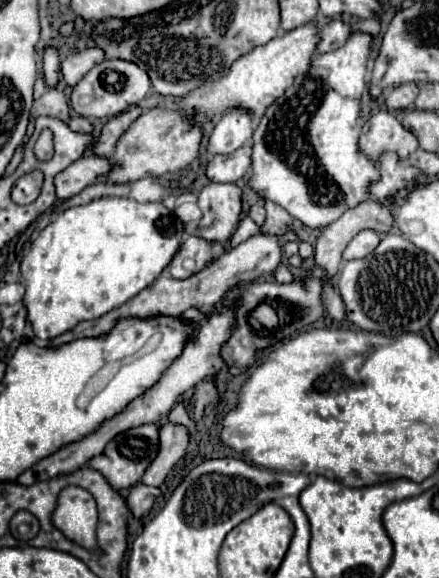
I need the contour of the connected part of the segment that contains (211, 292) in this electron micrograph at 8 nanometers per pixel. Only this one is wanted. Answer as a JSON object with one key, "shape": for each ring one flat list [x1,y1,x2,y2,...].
{"shape":[[290,231,286,233,284,237,274,237,274,235,254,235,250,239,246,239,244,243,240,243,238,247,230,249,228,253,224,253,220,259,212,261,210,265,206,265,200,273,184,279,184,281,178,281,178,279,172,279,172,277,160,277,154,285,150,285,148,289,144,289,142,293,138,293,134,299,130,299,128,303,124,303,122,307,106,313,104,317,98,317,98,319,92,319,92,321,82,321,78,323,72,331,56,337,56,339,50,339,46,343,46,347,54,349,54,347,60,347,64,343,70,343,74,339,82,339,82,337,100,337,100,335,108,335,112,331,112,327,122,321,122,319,130,319,130,317,136,317,136,319,146,319,146,317,160,317,160,315,166,315,166,317,178,317,182,315,186,309,190,307,196,307,200,309,202,313,212,313,212,305,216,305,216,301,220,301,224,297,224,293,232,287,236,287,240,281,254,281,262,275,268,275,272,273,280,261,282,261,282,249,280,245,286,243,286,241,298,241,296,233]]}

